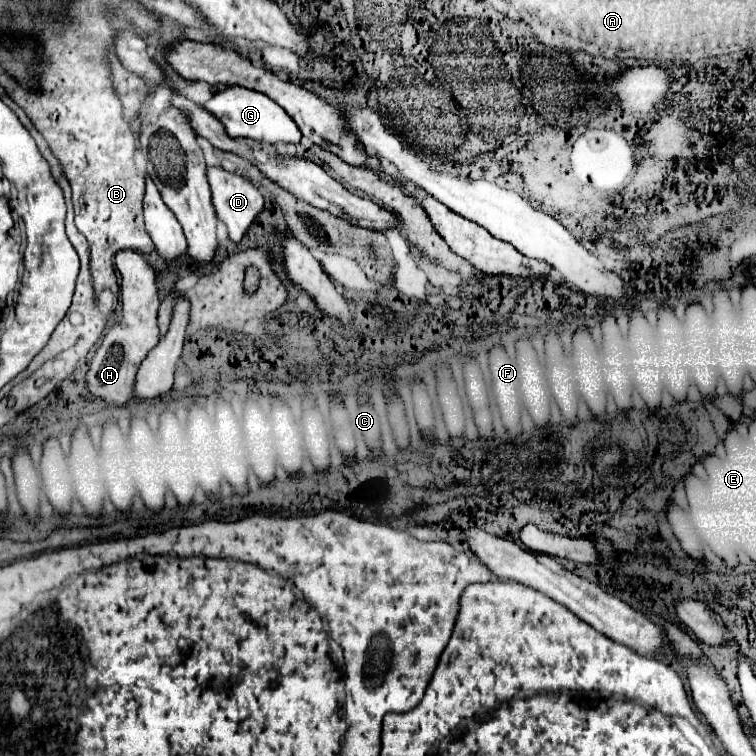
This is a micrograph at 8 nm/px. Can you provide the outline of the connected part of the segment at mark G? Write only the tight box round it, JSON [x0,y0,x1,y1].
[205,84,301,146]

